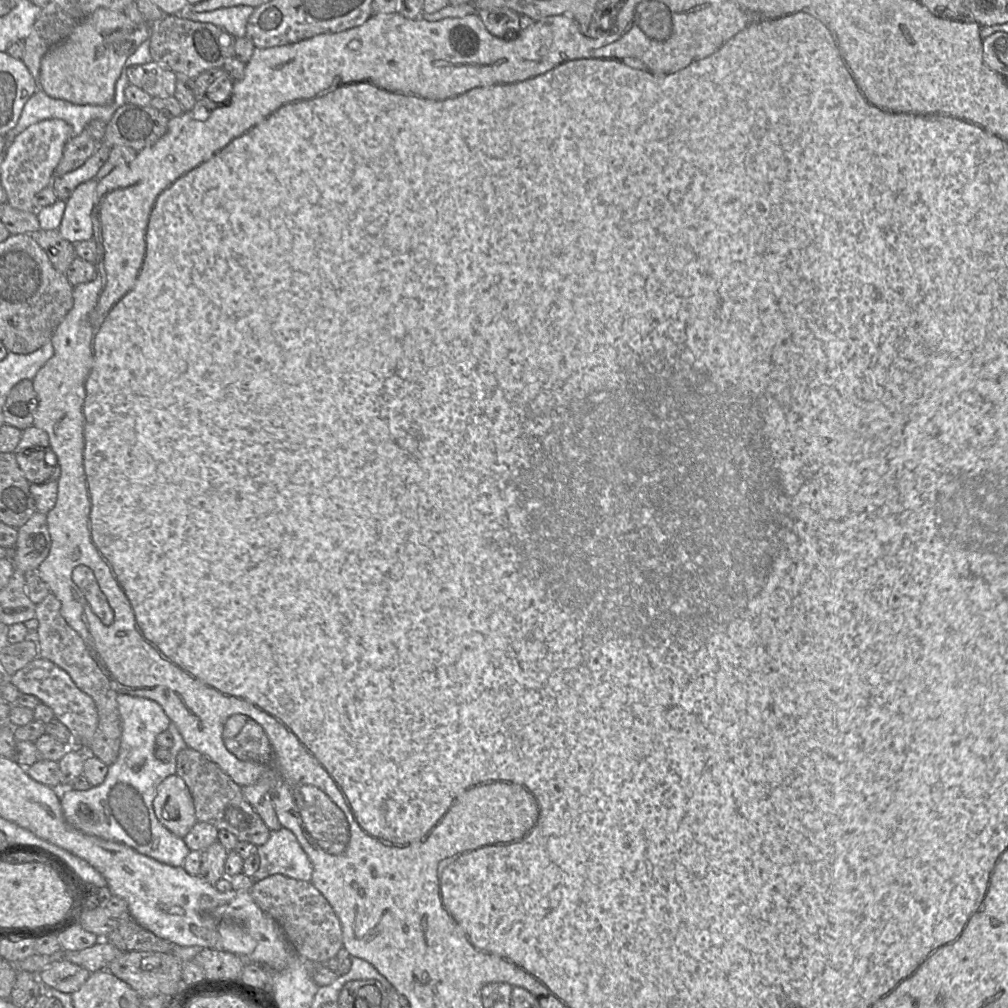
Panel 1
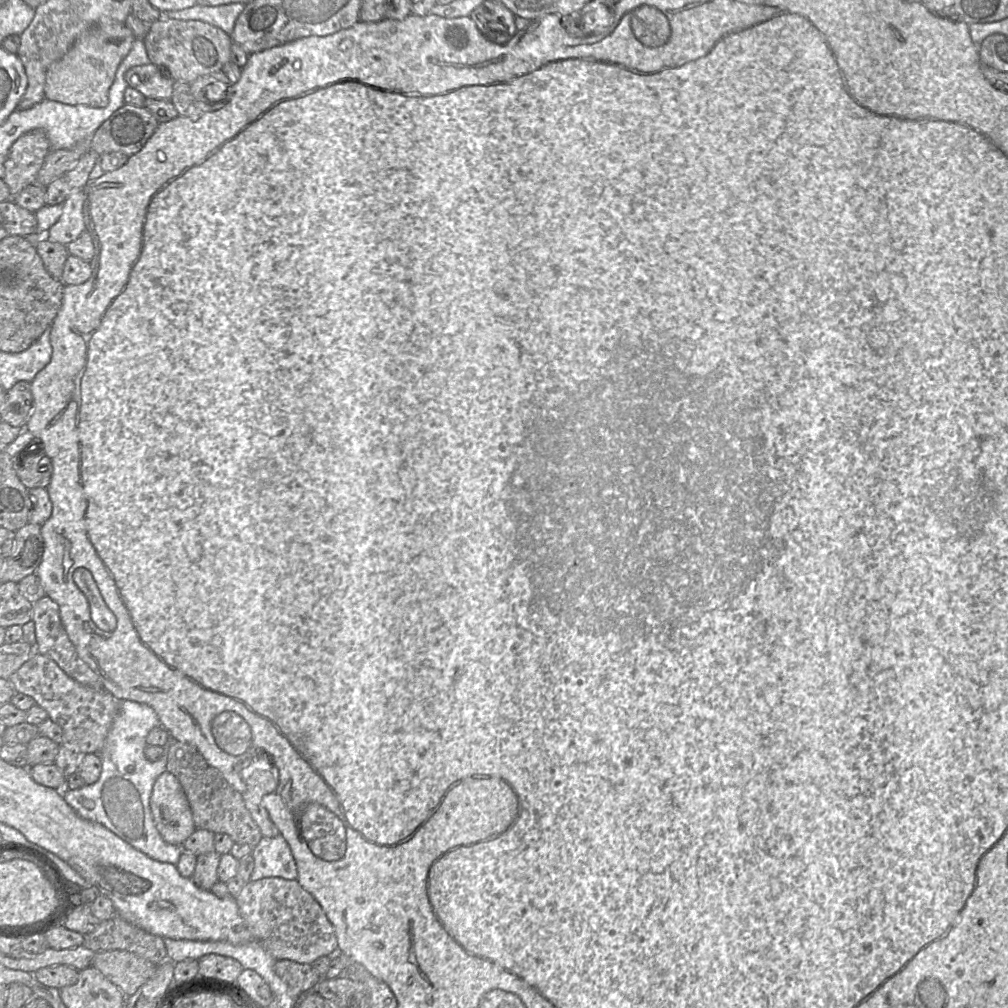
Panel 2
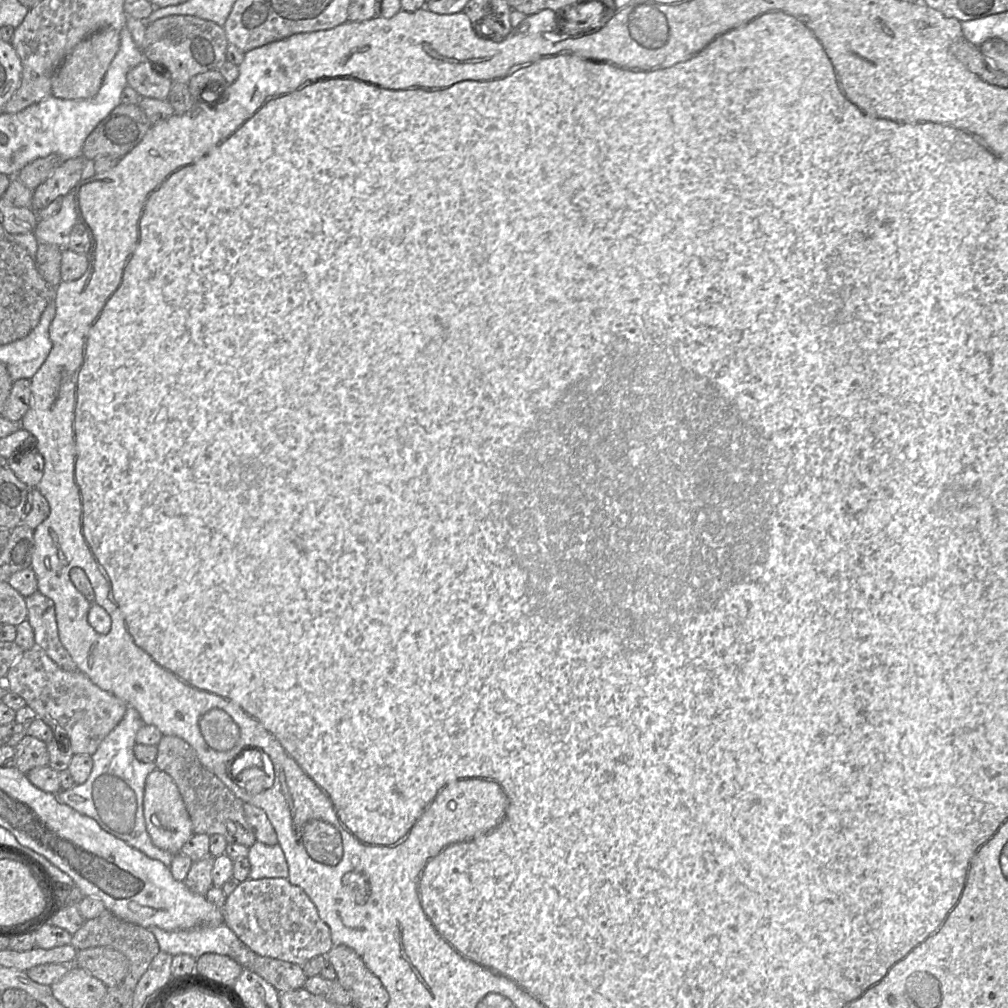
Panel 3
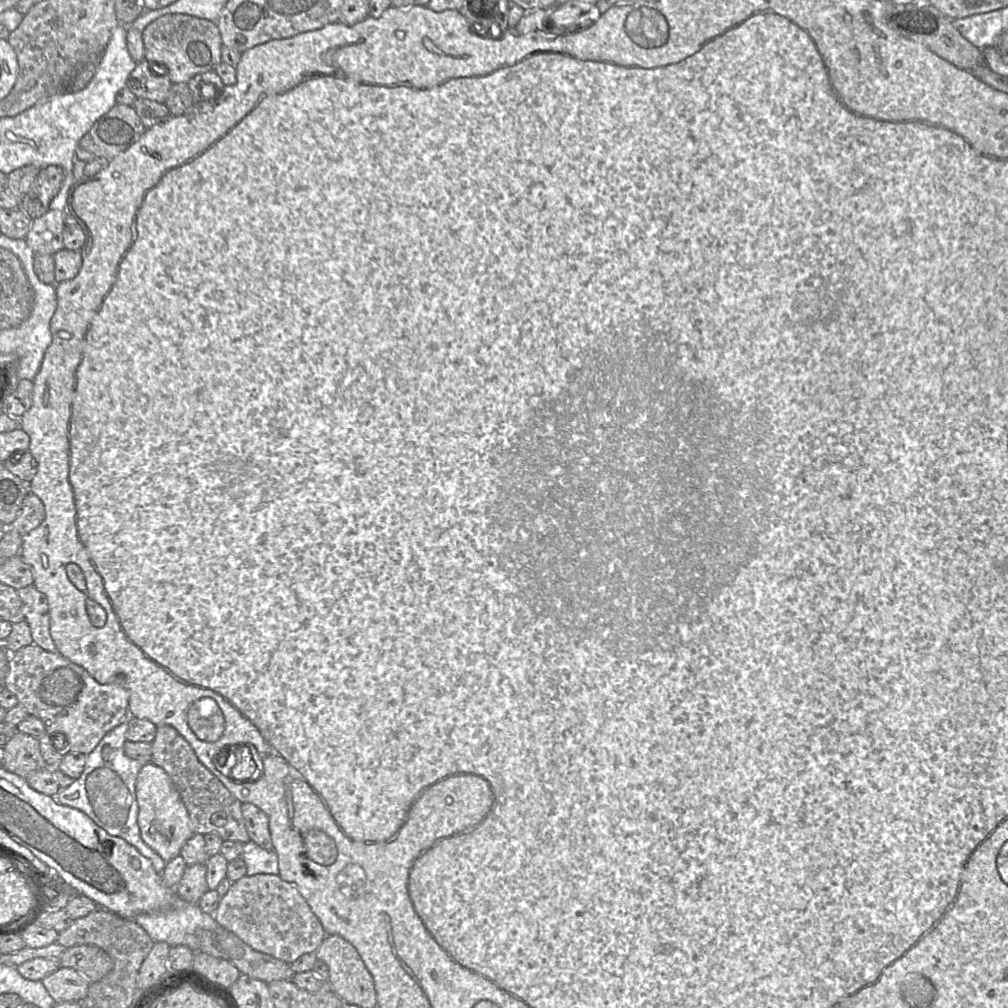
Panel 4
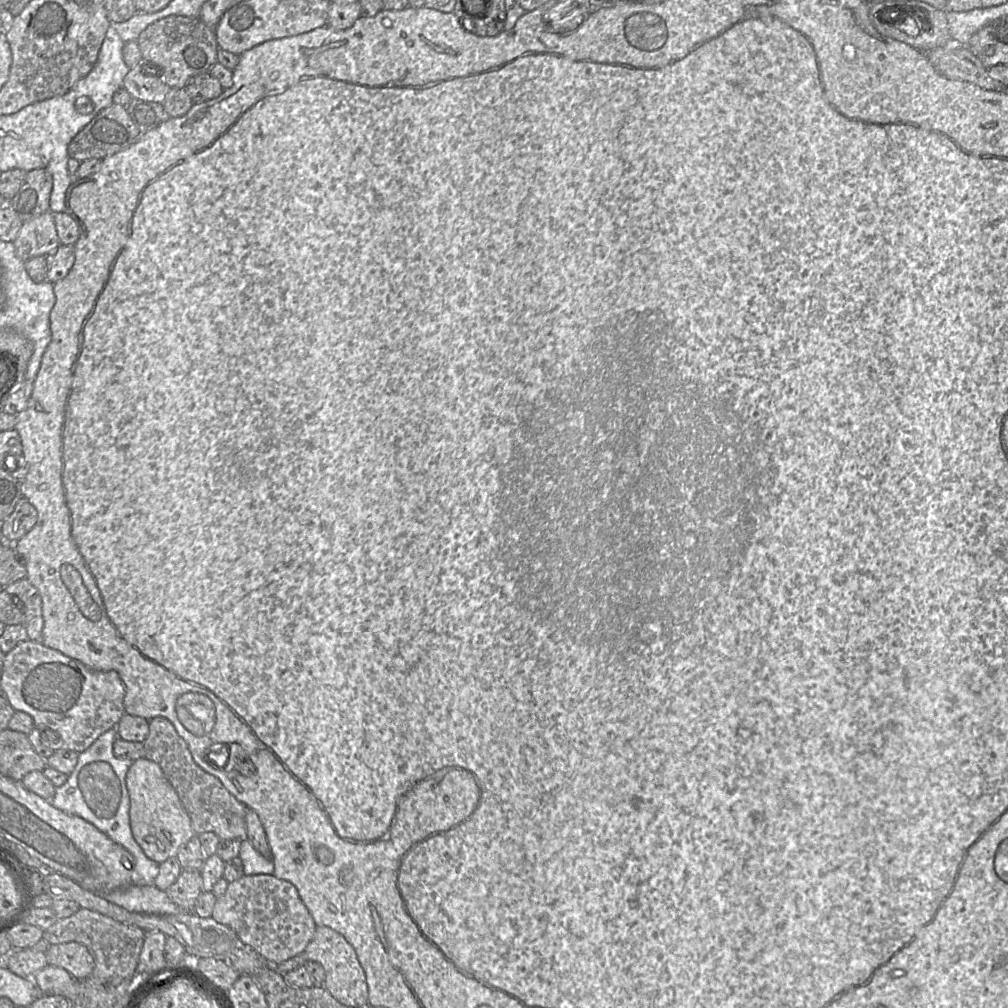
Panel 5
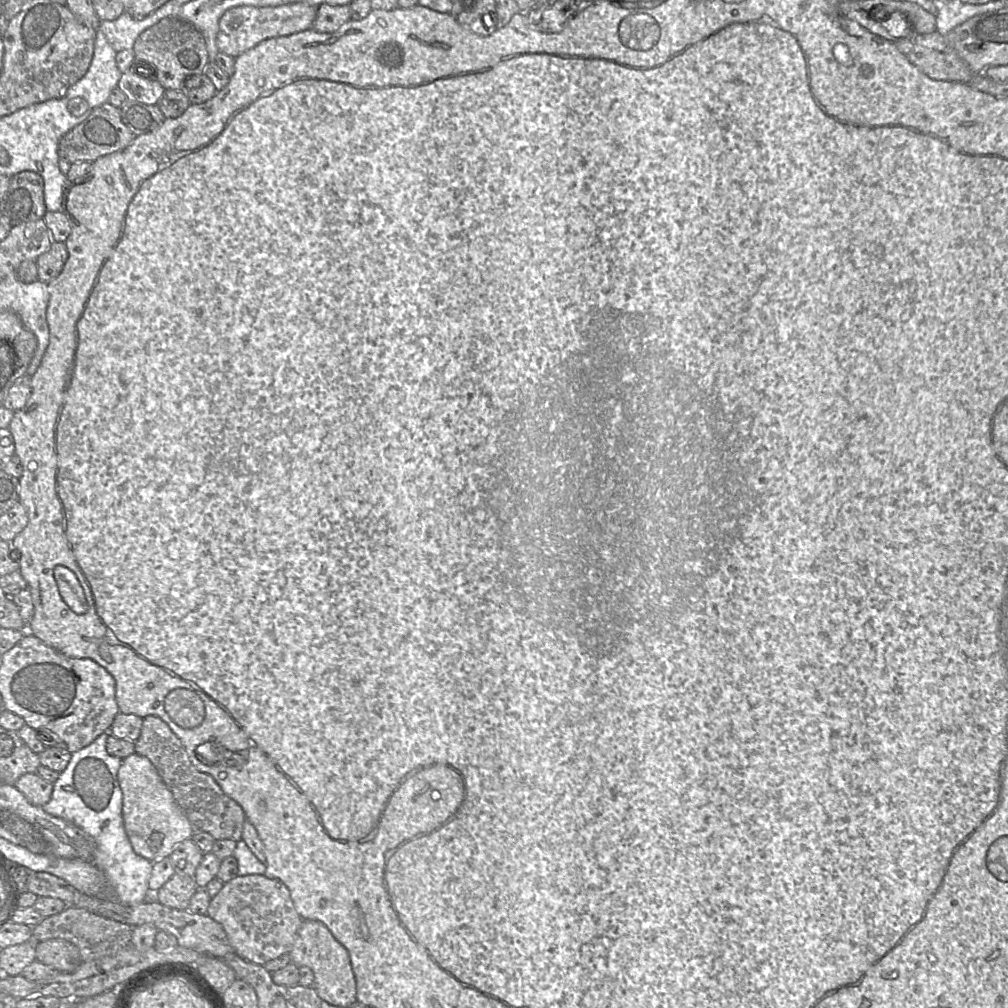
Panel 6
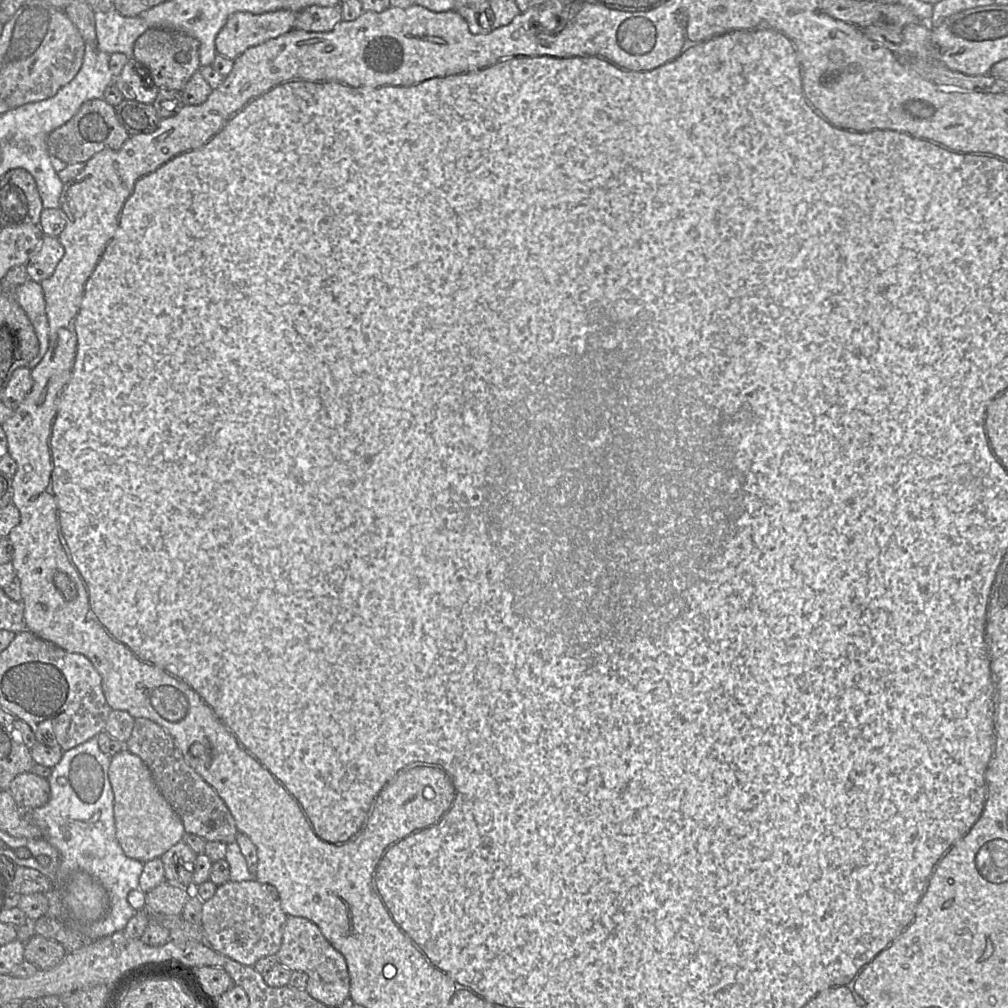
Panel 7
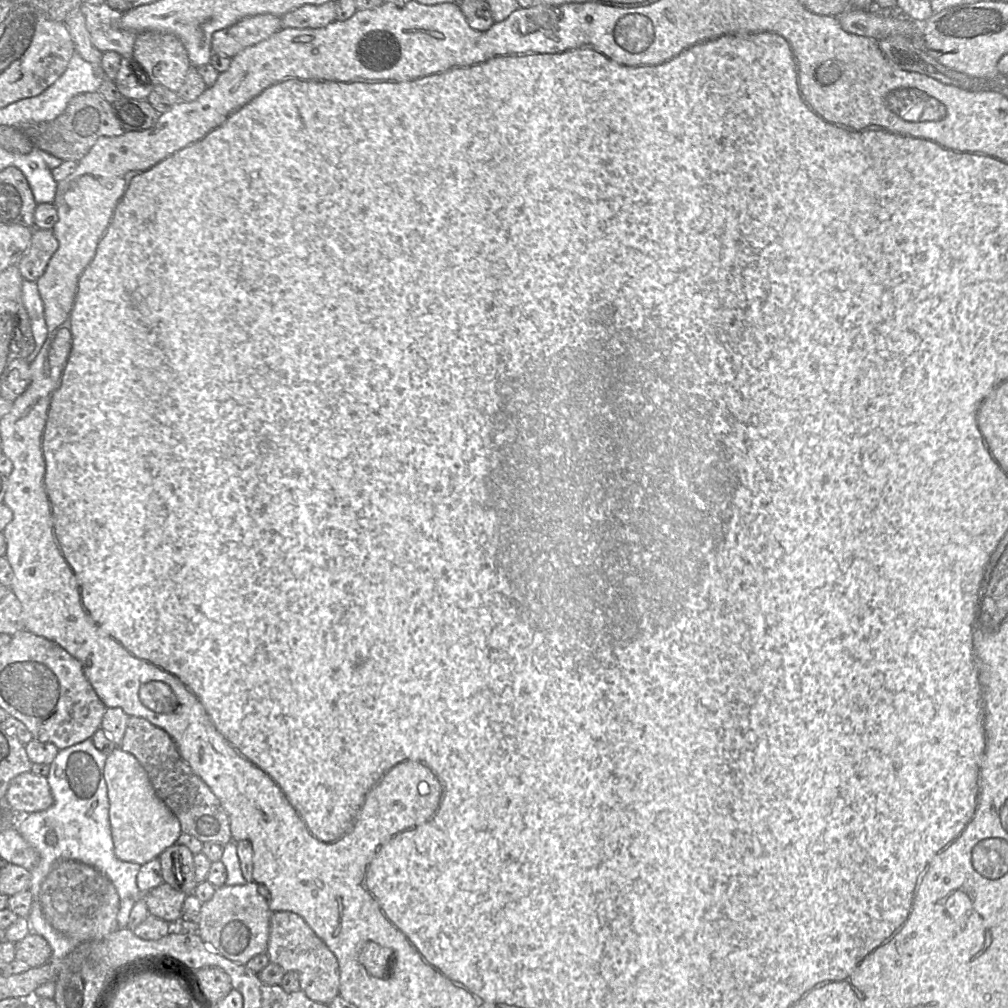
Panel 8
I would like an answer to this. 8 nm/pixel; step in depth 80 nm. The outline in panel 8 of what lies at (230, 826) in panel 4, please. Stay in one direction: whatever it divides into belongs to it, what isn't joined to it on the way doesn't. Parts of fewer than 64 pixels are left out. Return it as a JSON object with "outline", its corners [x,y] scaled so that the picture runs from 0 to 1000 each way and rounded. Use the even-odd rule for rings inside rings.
{"outline":[[[129,710],[120,739],[116,741],[130,747],[139,756],[156,790],[178,813],[182,826],[192,829],[200,836],[224,838],[231,834],[227,810],[217,793],[183,755],[174,735],[165,725],[141,711]]]}

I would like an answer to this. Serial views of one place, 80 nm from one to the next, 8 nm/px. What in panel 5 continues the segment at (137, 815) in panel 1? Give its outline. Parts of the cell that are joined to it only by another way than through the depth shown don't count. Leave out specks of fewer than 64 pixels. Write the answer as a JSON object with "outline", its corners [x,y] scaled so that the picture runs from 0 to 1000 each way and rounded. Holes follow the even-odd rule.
{"outline":[[[112,721],[100,728],[87,743],[78,747],[72,766],[62,780],[56,782],[50,796],[55,802],[89,815],[133,849],[134,859],[131,863],[130,877],[151,878],[158,865],[158,856],[144,848],[131,828],[125,768],[132,755],[113,749],[112,737],[116,731],[115,721]]]}

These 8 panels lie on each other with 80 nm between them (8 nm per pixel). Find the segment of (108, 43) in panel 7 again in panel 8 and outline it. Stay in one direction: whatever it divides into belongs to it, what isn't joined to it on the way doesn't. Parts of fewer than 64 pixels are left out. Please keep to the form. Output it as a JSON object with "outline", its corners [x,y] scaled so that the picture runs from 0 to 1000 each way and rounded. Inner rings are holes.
{"outline":[[[81,2],[79,9],[84,16],[85,26],[91,43],[101,53],[114,51],[123,58],[131,58],[137,33],[117,26],[121,17],[119,11],[106,3],[91,5]]]}

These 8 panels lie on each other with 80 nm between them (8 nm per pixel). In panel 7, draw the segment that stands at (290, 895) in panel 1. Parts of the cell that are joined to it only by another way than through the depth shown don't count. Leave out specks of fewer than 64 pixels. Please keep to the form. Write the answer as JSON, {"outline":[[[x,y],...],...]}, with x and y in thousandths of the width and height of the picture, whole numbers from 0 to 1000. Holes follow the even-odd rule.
{"outline":[[[254,872],[225,874],[216,879],[207,893],[201,895],[199,919],[202,934],[233,953],[252,958],[258,950],[274,947],[277,943],[285,909],[271,878]]]}

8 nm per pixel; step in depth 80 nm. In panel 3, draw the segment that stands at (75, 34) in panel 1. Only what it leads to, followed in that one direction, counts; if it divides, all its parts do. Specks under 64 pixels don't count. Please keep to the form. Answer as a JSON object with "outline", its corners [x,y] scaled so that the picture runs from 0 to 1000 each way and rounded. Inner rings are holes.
{"outline":[[[101,29],[78,42],[52,76],[52,95],[65,99],[89,98],[97,92],[106,68],[119,47],[119,32]]]}

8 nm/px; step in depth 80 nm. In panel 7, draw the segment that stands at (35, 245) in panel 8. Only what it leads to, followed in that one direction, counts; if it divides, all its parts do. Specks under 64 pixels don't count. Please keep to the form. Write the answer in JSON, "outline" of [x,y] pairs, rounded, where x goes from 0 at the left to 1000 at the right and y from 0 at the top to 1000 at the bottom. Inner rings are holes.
{"outline":[[[44,233],[36,251],[26,261],[31,278],[41,281],[54,271],[64,248],[58,236]]]}

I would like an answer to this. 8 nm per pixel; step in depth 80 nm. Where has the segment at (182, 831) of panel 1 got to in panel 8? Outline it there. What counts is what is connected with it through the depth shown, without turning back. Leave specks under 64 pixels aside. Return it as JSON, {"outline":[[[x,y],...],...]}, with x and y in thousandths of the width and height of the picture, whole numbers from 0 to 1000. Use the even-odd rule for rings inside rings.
{"outline":[[[115,741],[106,749],[103,772],[113,846],[117,852],[142,858],[176,835],[181,826],[179,815],[156,790],[146,766],[134,750]]]}

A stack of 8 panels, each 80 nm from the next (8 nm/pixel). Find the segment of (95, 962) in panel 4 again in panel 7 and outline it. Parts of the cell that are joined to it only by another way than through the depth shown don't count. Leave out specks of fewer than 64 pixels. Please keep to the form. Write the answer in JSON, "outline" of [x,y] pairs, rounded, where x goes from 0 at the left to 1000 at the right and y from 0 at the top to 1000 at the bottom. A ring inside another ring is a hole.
{"outline":[[[33,928],[24,938],[24,951],[45,962],[58,957],[66,947],[59,935],[40,928]]]}

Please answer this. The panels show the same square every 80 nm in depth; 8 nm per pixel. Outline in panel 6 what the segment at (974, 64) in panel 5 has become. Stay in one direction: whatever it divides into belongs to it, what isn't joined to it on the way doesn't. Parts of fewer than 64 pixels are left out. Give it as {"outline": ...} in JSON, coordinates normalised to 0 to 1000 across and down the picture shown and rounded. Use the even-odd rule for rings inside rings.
{"outline":[[[903,25],[903,36],[889,42],[889,46],[906,64],[926,79],[961,83],[966,76],[938,37],[930,31],[909,34]]]}

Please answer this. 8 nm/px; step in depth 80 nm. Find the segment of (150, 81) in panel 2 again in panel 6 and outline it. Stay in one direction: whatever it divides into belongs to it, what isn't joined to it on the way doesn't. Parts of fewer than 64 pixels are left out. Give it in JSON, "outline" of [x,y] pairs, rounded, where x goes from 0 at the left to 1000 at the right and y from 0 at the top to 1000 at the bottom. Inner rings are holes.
{"outline":[[[134,60],[128,69],[123,71],[117,81],[117,86],[125,93],[127,100],[138,100],[144,103],[156,103],[164,91],[164,87],[156,79],[156,71],[154,76],[143,75],[145,71],[140,70],[138,64],[148,63],[147,62],[142,62],[140,60]]]}

